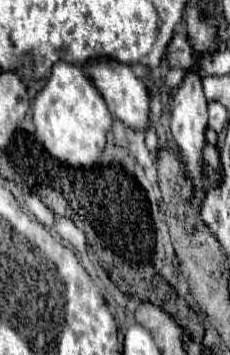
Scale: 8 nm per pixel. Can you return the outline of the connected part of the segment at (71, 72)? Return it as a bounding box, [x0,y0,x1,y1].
[34,61,112,167]

